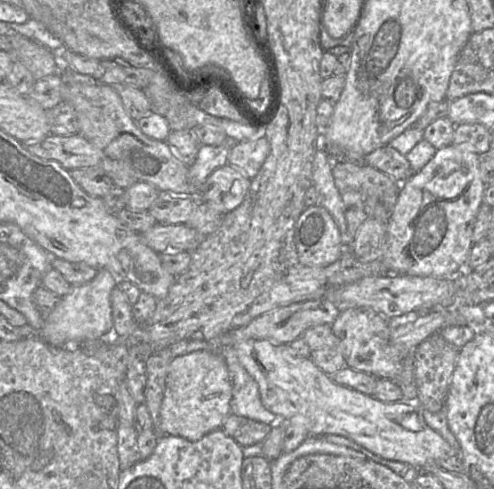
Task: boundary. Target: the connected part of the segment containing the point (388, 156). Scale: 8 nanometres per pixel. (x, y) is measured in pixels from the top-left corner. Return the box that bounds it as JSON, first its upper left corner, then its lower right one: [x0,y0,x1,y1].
[352,145,414,182]

